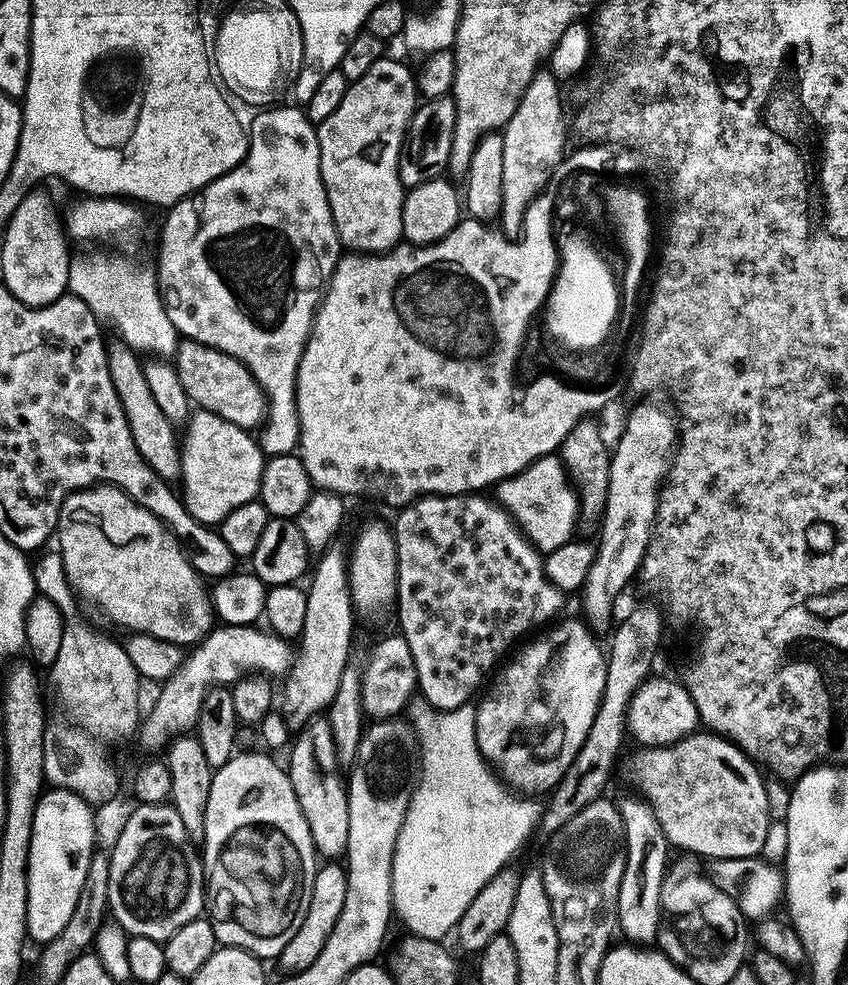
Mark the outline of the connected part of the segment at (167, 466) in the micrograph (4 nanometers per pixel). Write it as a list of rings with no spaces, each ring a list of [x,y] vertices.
[[[123,342],[109,343],[107,349],[110,382],[114,382],[118,402],[122,402],[122,410],[126,414],[126,422],[130,426],[134,446],[138,446],[138,454],[146,458],[146,462],[163,480],[179,481],[181,445],[178,441],[178,432],[172,429],[175,428],[174,421],[166,418],[166,413],[158,407],[158,401],[154,399],[154,394],[150,391],[141,357]]]

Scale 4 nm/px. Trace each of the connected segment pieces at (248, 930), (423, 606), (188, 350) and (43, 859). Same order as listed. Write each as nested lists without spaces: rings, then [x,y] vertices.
[[[237,751],[225,764],[215,769],[210,782],[210,798],[206,798],[206,826],[202,841],[202,859],[206,877],[206,918],[214,926],[217,945],[225,948],[241,948],[250,954],[259,956],[261,961],[275,961],[280,955],[282,946],[294,938],[298,926],[302,926],[302,918],[306,918],[306,910],[310,906],[310,898],[314,890],[314,878],[318,867],[316,847],[310,838],[310,826],[306,826],[306,814],[302,814],[302,806],[298,806],[298,798],[294,794],[294,786],[290,786],[290,778],[283,767],[280,768],[263,751]]]
[[[421,496],[395,513],[398,632],[410,646],[419,695],[447,712],[469,703],[481,691],[484,675],[501,663],[500,655],[519,636],[527,637],[535,624],[547,625],[566,600],[565,593],[549,582],[541,553],[525,539],[508,512],[484,496]]]
[[[184,338],[177,343],[174,363],[182,390],[186,390],[189,401],[197,409],[218,414],[218,418],[226,418],[226,422],[234,422],[239,428],[256,430],[261,427],[266,416],[264,391],[238,358],[197,340]]]
[[[49,787],[47,791],[43,793],[38,802],[38,806],[34,810],[34,830],[30,834],[30,858],[28,859],[28,885],[26,886],[26,926],[28,927],[28,940],[34,942],[37,940],[37,945],[43,946],[49,944],[54,938],[58,938],[58,934],[62,934],[62,930],[66,930],[66,922],[70,922],[71,916],[74,915],[74,906],[78,906],[78,894],[82,894],[82,886],[86,882],[86,870],[90,870],[90,862],[92,861],[92,854],[94,849],[97,847],[96,844],[96,820],[92,817],[92,812],[94,812],[93,805],[88,804],[79,796],[79,794],[71,792],[68,789]]]

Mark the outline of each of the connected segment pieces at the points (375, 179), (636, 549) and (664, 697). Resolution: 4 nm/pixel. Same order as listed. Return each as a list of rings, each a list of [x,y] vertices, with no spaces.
[[[381,58],[362,74],[362,78],[349,83],[342,103],[321,124],[316,125],[320,173],[330,202],[330,214],[334,218],[336,233],[341,245],[352,252],[383,254],[401,243],[402,202],[405,186],[400,181],[400,154],[404,150],[404,138],[413,114],[418,107],[416,77],[413,69],[400,60]]]
[[[642,404],[629,414],[620,441],[611,449],[610,486],[602,523],[599,525],[600,544],[595,545],[596,557],[590,566],[590,574],[586,574],[582,589],[582,616],[593,633],[601,634],[609,627],[608,632],[613,627],[612,603],[640,571],[648,542],[652,538],[652,525],[657,521],[660,485],[666,479],[677,440],[677,421],[672,421],[662,409],[652,404]]]
[[[653,675],[645,680],[642,686],[634,694],[632,701],[628,704],[628,722],[626,732],[629,737],[637,740],[637,745],[646,748],[665,748],[682,738],[692,735],[697,731],[700,724],[698,708],[694,706],[694,698],[690,698],[688,689],[684,687],[679,679],[667,680],[664,676]]]

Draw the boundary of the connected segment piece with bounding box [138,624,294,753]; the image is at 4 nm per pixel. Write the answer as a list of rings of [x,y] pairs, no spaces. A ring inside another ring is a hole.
[[[224,624],[213,627],[212,631],[185,655],[184,661],[178,666],[178,670],[174,670],[174,674],[170,674],[170,678],[161,683],[161,693],[154,708],[144,714],[139,722],[138,739],[140,738],[140,744],[146,751],[163,753],[177,736],[191,733],[198,722],[202,698],[211,688],[231,686],[237,680],[252,673],[263,674],[269,678],[280,678],[287,673],[288,669],[292,667],[294,655],[289,641],[281,640],[271,631],[259,632],[258,629],[259,627],[246,624]]]

